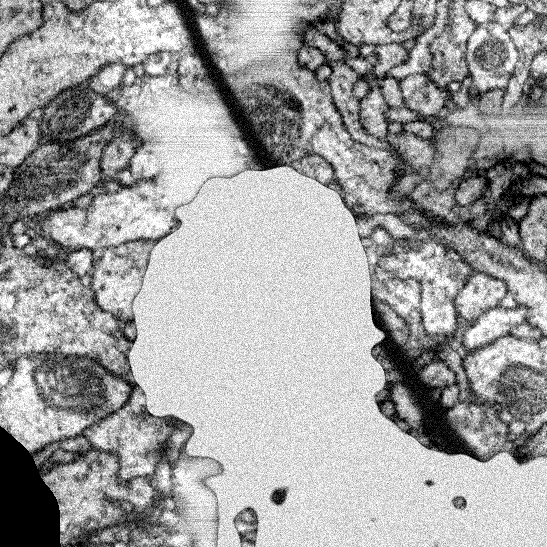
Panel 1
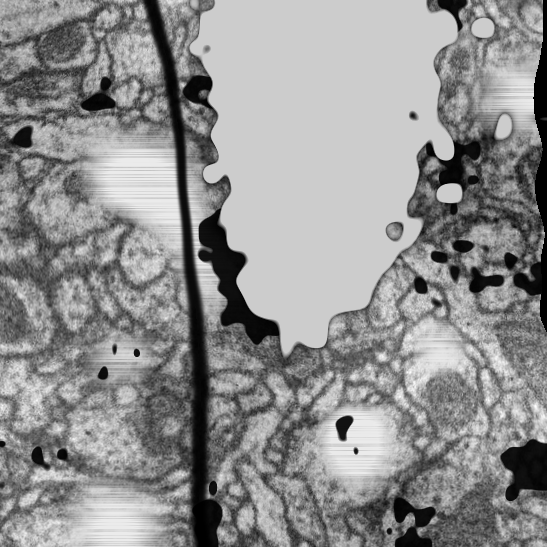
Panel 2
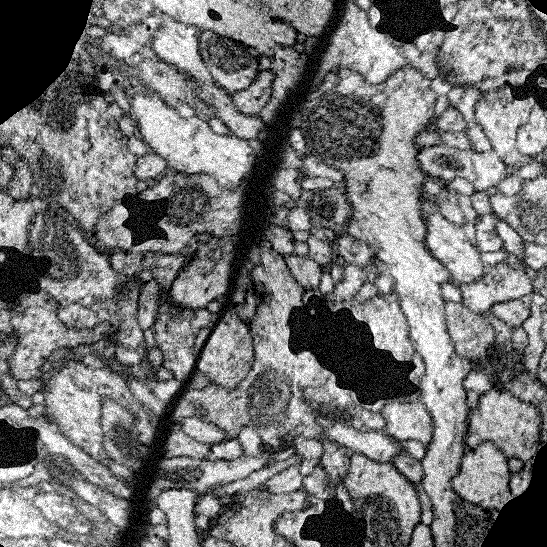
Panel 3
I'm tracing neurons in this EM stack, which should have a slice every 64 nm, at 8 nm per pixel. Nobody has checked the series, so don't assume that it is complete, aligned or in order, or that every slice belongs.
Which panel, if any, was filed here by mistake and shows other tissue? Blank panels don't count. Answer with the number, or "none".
none

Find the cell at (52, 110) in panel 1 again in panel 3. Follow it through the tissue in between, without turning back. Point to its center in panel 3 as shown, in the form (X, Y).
(232, 65)

